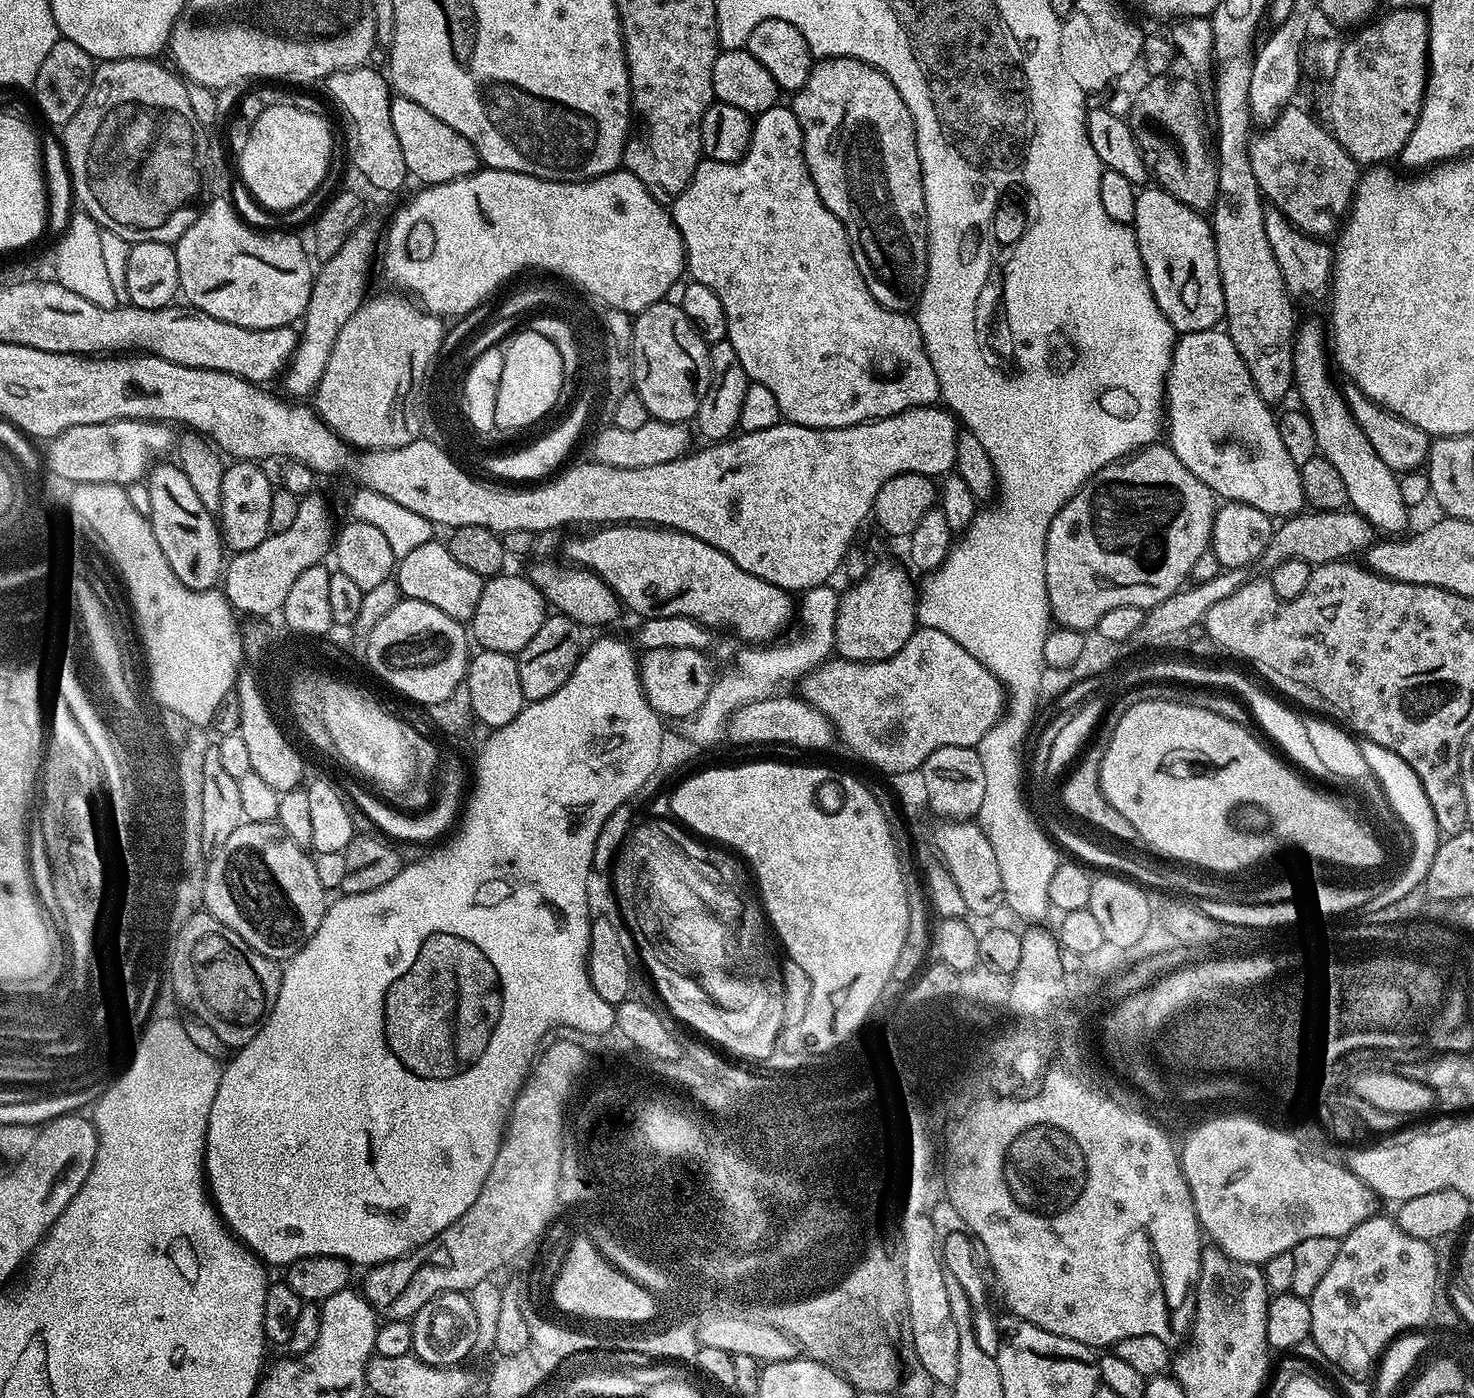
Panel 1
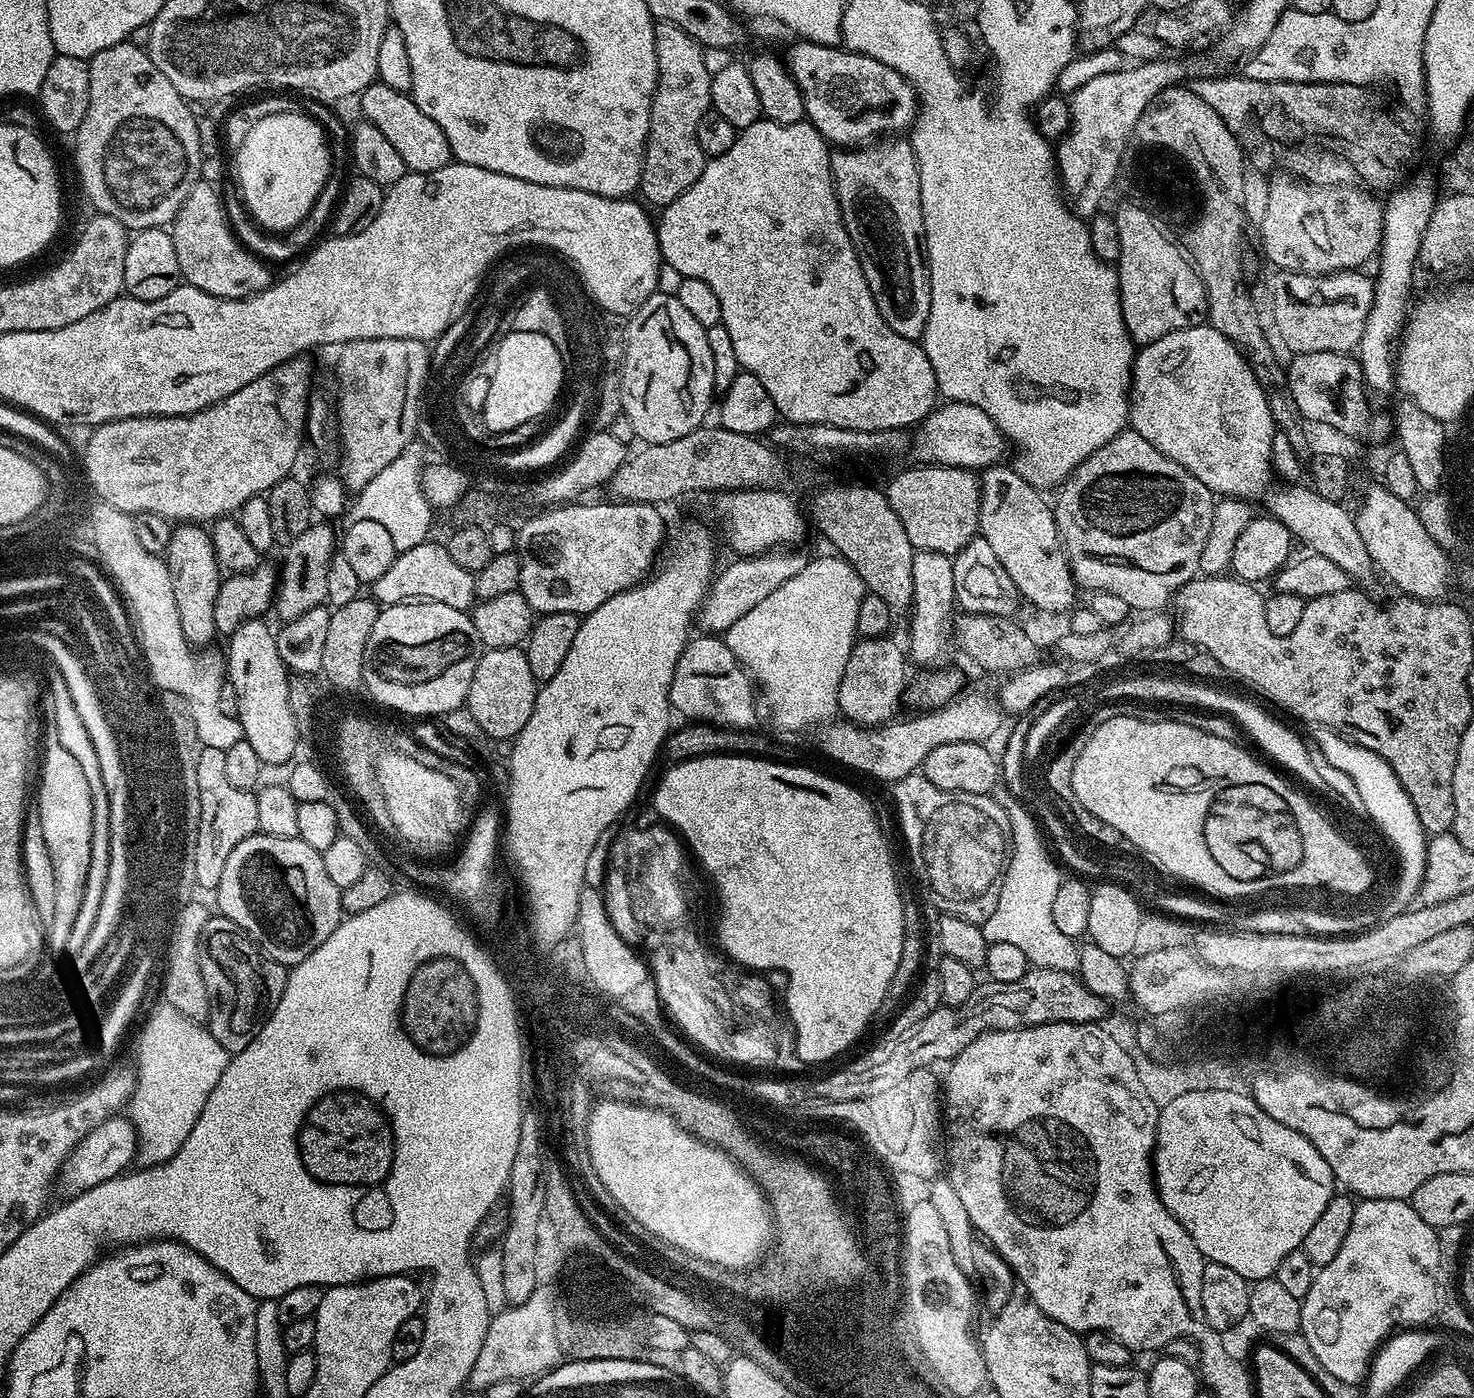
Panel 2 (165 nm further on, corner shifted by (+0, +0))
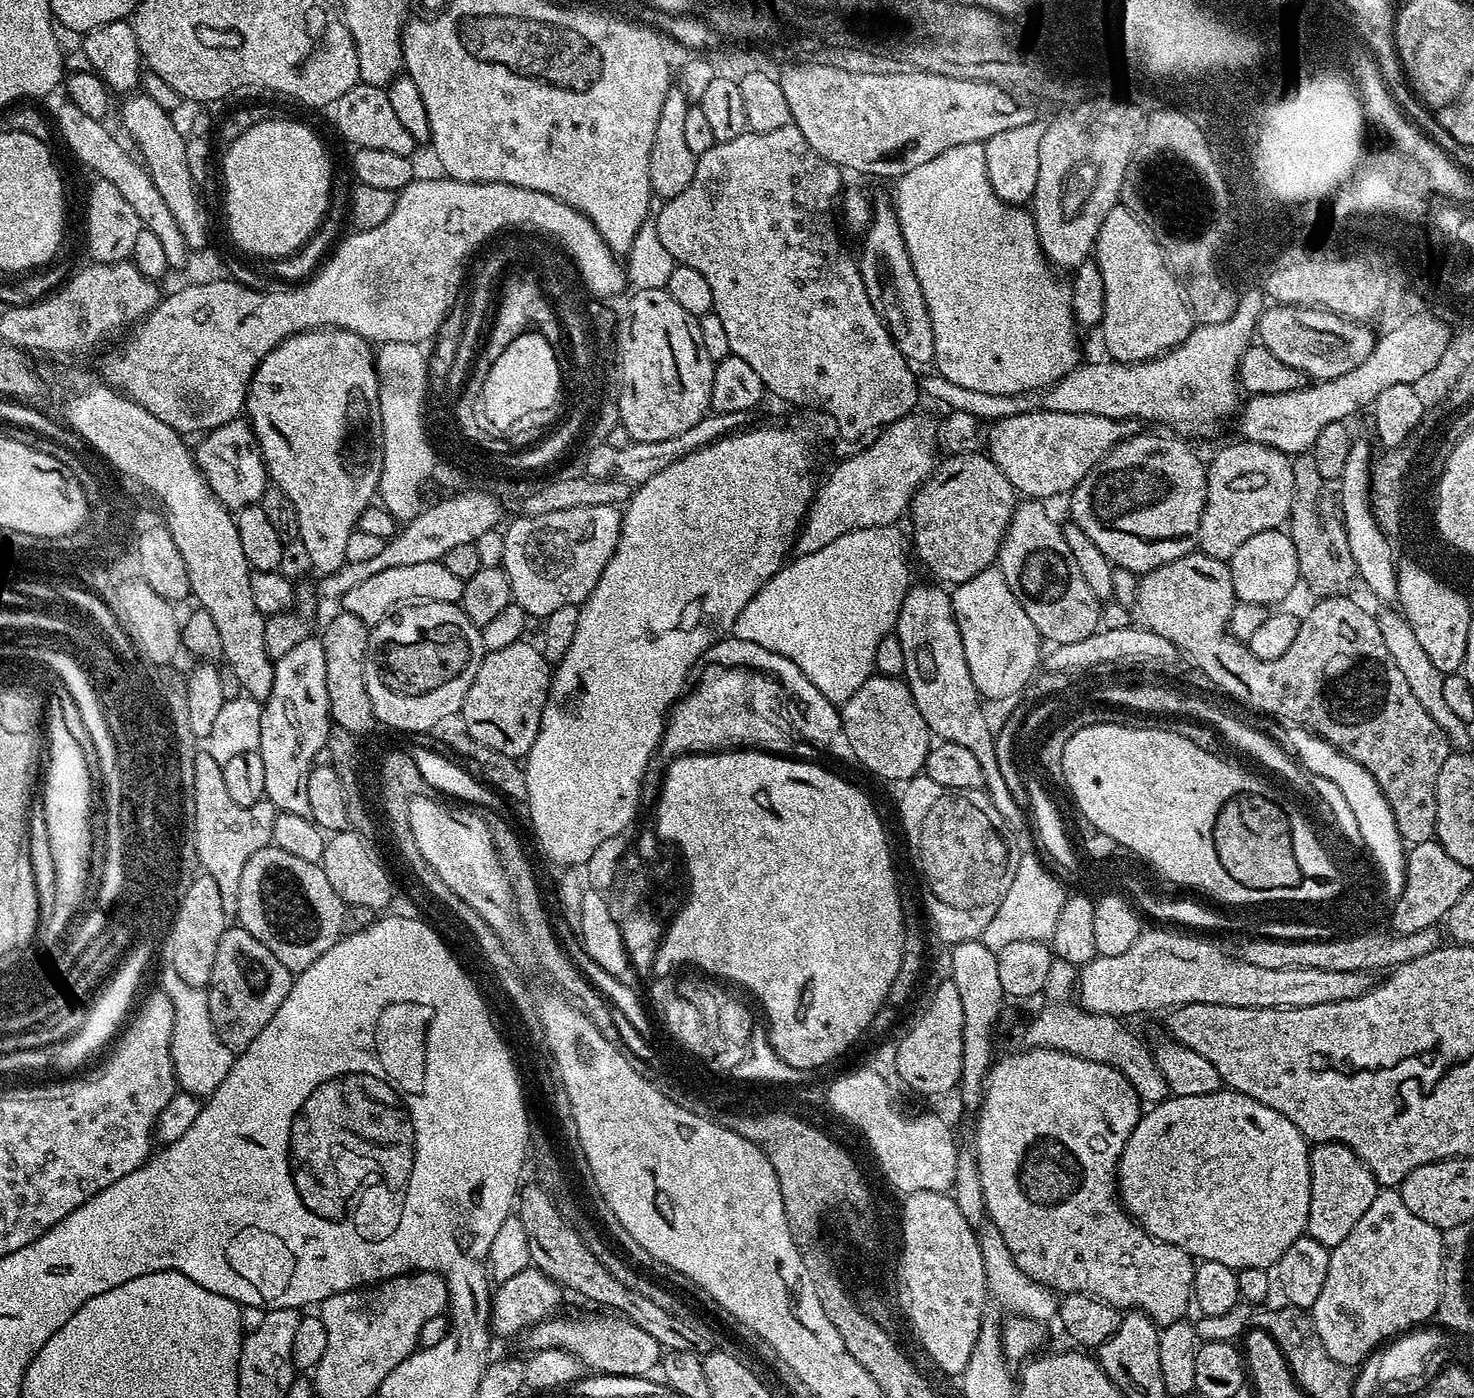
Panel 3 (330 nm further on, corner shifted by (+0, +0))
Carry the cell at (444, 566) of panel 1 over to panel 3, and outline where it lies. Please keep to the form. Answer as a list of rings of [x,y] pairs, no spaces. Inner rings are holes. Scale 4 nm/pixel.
[[[441,561],[418,562],[418,566],[390,566],[390,570],[382,570],[382,574],[374,574],[366,578],[358,586],[353,586],[342,601],[343,611],[354,614],[354,618],[362,618],[369,626],[381,624],[401,606],[413,602],[442,602],[443,604],[459,604],[462,598],[465,581],[455,576]]]

